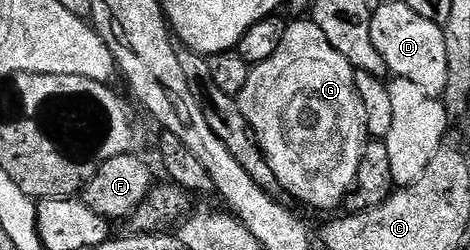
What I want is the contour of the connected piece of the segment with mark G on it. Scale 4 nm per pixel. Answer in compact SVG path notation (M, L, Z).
M295 20L288 25L285 40L269 60L252 65L249 80L237 99L241 112L257 136L263 155L267 157L273 176L281 184L283 194L292 194L315 210L335 210L342 207L355 185L357 164L361 152L369 141L365 125L365 104L357 92L354 66L329 44L325 32L313 20Z

